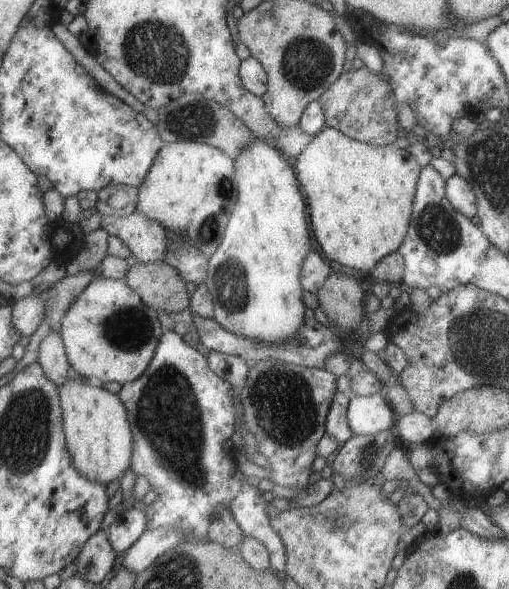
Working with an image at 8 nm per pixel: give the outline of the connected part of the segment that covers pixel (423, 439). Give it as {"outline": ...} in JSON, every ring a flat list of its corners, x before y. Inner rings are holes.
{"outline":[[413,410,411,413,400,416,398,421,397,431,409,447,430,442,434,435,432,418,420,411]]}

